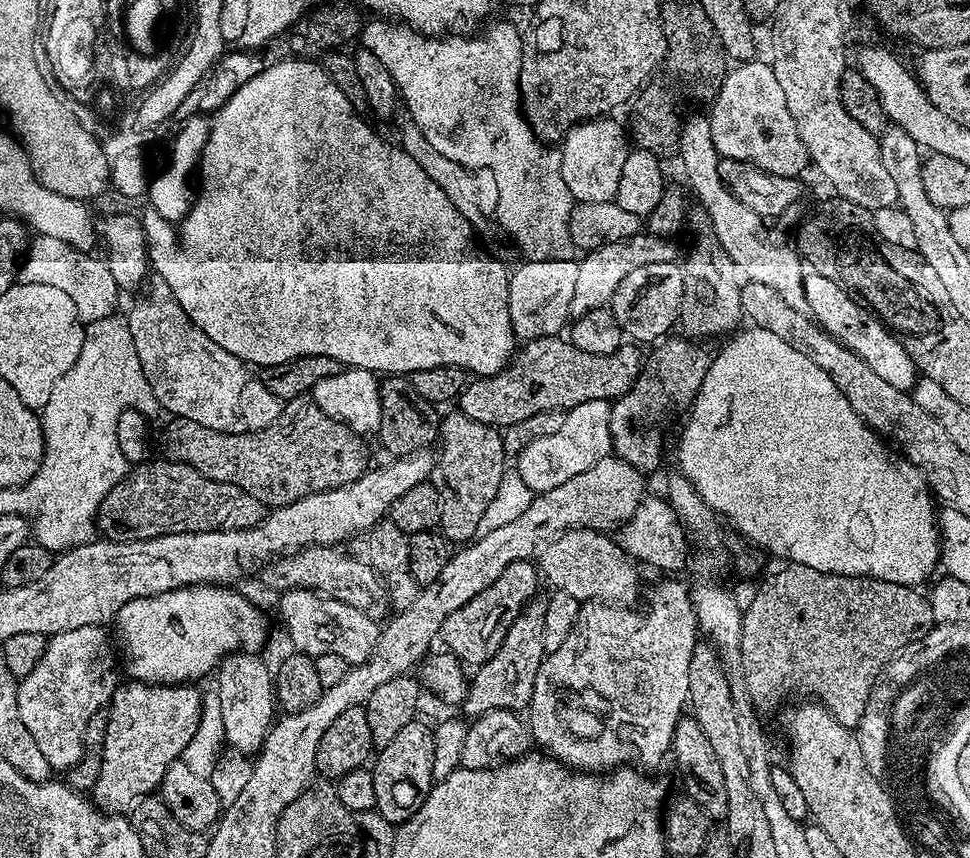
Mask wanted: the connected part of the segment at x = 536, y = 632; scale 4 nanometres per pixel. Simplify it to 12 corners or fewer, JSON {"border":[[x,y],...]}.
{"border":[[547,599],[529,600],[471,673],[465,717],[524,710],[546,655]]}

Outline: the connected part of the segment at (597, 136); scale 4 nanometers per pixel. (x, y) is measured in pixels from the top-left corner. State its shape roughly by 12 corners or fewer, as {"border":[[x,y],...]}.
{"border":[[616,118],[575,124],[559,145],[573,201],[615,200],[630,136]]}

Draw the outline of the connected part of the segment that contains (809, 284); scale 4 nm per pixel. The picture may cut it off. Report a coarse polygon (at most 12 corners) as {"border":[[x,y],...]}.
{"border":[[805,275],[807,311],[902,392],[916,364],[846,289]]}

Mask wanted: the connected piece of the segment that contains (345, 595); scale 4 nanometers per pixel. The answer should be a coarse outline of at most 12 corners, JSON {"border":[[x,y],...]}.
{"border":[[336,546],[281,554],[259,573],[266,587],[308,588],[372,620],[388,591],[363,559]]}

